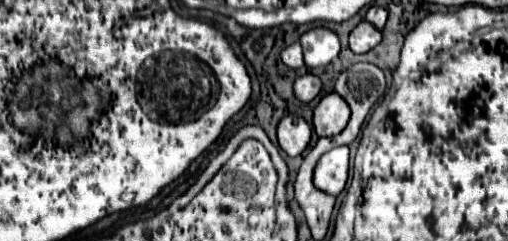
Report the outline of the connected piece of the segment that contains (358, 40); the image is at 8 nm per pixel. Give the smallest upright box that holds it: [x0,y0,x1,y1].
[350,21,382,53]

